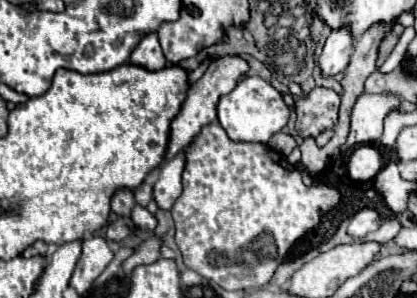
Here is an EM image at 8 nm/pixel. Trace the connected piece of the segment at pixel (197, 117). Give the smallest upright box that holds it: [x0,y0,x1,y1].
[165,56,249,160]

